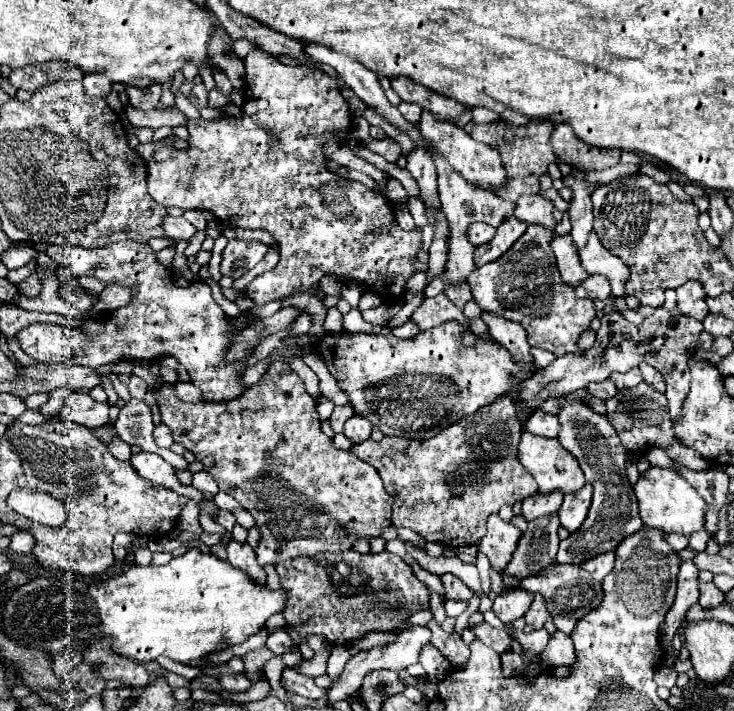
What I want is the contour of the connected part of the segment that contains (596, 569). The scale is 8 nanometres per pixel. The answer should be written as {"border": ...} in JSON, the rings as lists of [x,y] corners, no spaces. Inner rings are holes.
{"border":[[[605,552],[601,556],[595,556],[593,560],[585,560],[581,568],[587,570],[593,576],[593,580],[601,582],[613,570],[613,564],[615,564],[615,552]]]}

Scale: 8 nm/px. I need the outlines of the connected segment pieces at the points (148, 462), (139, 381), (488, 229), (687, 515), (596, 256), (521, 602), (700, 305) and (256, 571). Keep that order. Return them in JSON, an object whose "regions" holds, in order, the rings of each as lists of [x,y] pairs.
{"regions":[[[[139,452],[139,454],[133,454],[131,456],[131,464],[133,468],[137,470],[139,476],[145,476],[147,480],[155,482],[155,484],[161,484],[165,488],[171,488],[173,492],[177,494],[183,494],[195,502],[201,502],[203,496],[191,486],[183,486],[177,478],[175,478],[175,470],[171,464],[167,464],[161,456],[153,454],[153,452]]],[[[131,376],[129,378],[129,394],[133,396],[133,398],[137,398],[137,400],[143,400],[145,398],[145,394],[147,394],[147,382],[143,380],[143,378],[139,378],[139,376]]],[[[475,222],[467,228],[467,238],[473,246],[479,246],[479,244],[485,244],[489,242],[491,238],[495,236],[495,228],[485,224],[485,222]]],[[[649,468],[635,484],[635,496],[639,500],[639,514],[647,528],[659,528],[665,534],[677,532],[689,536],[705,526],[705,500],[693,490],[693,486],[677,472],[667,468]]],[[[595,232],[589,236],[587,246],[579,250],[579,258],[587,274],[603,274],[609,278],[613,296],[625,294],[625,282],[629,278],[629,268],[599,242]]],[[[511,588],[511,590],[507,590],[495,598],[493,612],[501,622],[511,624],[515,618],[523,616],[529,610],[531,602],[533,602],[533,594],[529,590]]],[[[689,280],[681,284],[681,288],[677,288],[677,308],[685,316],[697,320],[703,320],[709,314],[705,304],[705,290],[701,288],[701,284],[697,284],[697,280]]],[[[231,540],[227,544],[227,560],[229,564],[235,564],[235,568],[241,568],[245,574],[253,576],[253,580],[257,580],[257,584],[267,584],[267,574],[265,570],[259,566],[255,550],[249,544],[239,544],[235,540]]]]}

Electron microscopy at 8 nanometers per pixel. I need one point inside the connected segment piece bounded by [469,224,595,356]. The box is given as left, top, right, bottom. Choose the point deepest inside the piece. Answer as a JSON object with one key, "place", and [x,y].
{"place":[525,286]}

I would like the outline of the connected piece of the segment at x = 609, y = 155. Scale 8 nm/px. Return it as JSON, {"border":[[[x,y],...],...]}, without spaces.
{"border":[[[557,124],[551,134],[551,146],[557,160],[571,164],[579,170],[605,170],[619,162],[617,148],[593,148],[591,144],[581,144],[567,124]]]}

